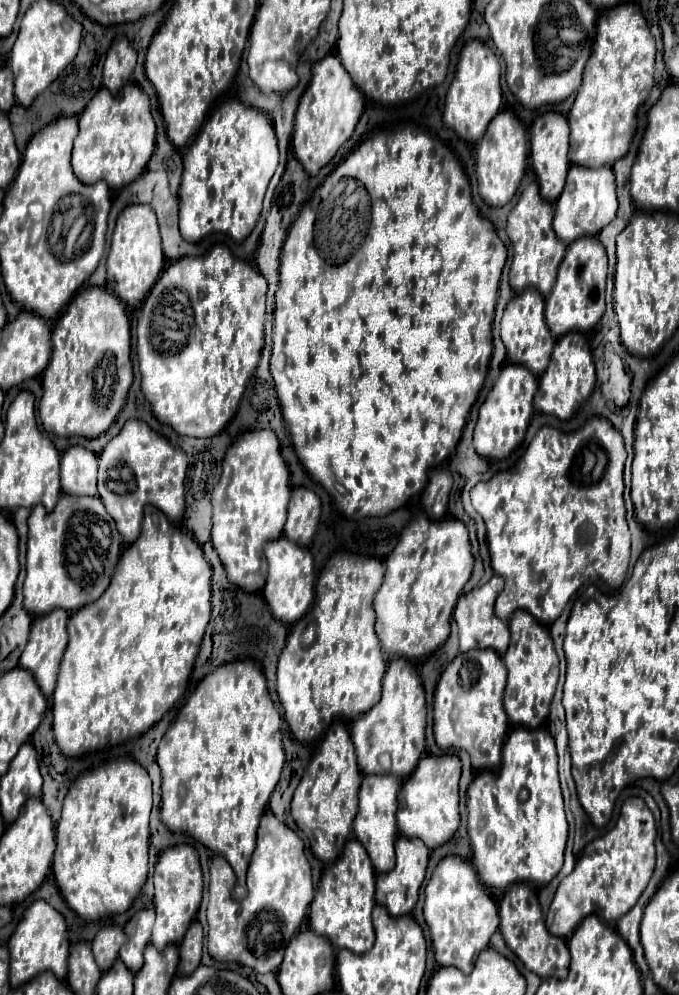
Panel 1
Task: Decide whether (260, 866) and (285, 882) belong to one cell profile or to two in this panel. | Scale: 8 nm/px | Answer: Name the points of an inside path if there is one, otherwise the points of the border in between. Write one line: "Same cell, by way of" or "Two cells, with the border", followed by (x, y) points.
Same cell, by way of (272, 875)

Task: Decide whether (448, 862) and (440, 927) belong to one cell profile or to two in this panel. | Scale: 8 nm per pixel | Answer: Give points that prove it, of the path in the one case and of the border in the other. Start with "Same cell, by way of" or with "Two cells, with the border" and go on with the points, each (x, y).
Same cell, by way of (446, 895)

